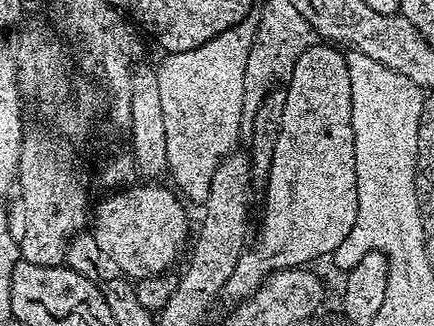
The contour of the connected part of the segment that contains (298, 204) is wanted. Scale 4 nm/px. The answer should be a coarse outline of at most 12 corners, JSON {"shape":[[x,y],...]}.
{"shape":[[348,59],[287,75],[256,250],[223,297],[312,264],[356,219]]}

